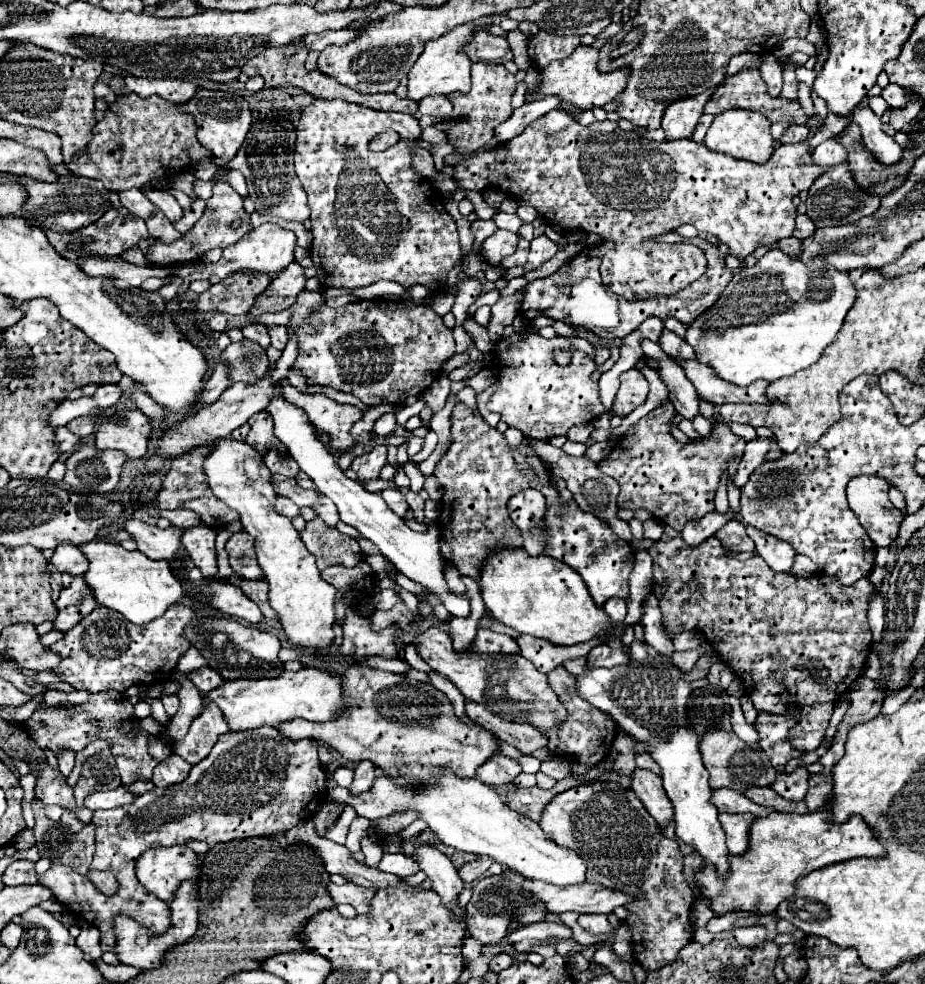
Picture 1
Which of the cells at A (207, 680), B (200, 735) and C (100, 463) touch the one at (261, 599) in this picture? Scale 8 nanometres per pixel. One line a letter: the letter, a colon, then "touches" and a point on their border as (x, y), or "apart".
A: apart
B: apart
C: apart

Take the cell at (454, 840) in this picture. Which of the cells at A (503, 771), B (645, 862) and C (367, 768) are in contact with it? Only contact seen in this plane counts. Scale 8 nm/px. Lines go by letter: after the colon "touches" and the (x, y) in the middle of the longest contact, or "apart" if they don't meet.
A: touches (483, 782)
B: touches (566, 847)
C: touches (364, 791)

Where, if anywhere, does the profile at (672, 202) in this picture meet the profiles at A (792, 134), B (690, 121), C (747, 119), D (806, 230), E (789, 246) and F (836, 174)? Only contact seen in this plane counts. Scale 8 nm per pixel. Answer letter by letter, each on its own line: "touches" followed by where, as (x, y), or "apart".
A: touches (793, 142)
B: touches (678, 139)
C: touches (736, 158)
D: touches (794, 224)
E: touches (784, 238)
F: touches (815, 181)

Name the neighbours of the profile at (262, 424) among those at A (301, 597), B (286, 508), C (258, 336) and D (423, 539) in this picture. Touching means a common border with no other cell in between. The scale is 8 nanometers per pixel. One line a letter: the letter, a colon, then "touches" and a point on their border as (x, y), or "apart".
A: touches (253, 447)
B: apart
C: apart
D: touches (274, 432)

